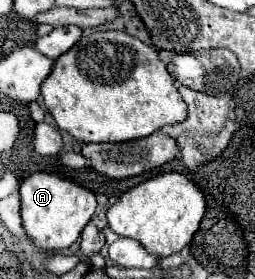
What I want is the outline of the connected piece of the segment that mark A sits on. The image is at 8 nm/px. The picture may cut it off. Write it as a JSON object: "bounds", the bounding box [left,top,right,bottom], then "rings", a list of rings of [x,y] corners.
{"bounds":[19,172,97,254],"rings":[[[35,172],[23,178],[19,186],[19,196],[21,196],[23,230],[29,242],[35,246],[35,250],[43,254],[69,248],[81,236],[81,230],[91,220],[97,208],[97,200],[93,192],[61,176],[45,174],[45,172]]]}

